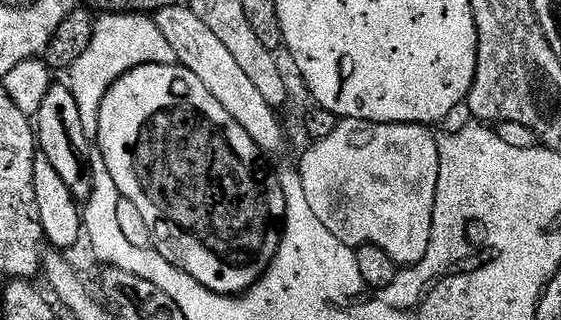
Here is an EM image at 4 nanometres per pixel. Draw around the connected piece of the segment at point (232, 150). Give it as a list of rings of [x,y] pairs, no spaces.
[[[177,63],[147,64],[138,66],[127,72],[122,78],[118,78],[118,82],[114,82],[114,86],[110,86],[106,98],[102,98],[102,110],[98,118],[98,134],[95,139],[100,143],[98,151],[104,155],[106,170],[110,170],[110,175],[114,177],[114,186],[118,186],[121,197],[129,199],[130,202],[134,202],[135,206],[138,206],[143,221],[149,226],[151,247],[155,248],[158,254],[162,254],[162,258],[166,258],[166,262],[170,262],[180,271],[190,274],[190,278],[202,282],[202,286],[206,286],[206,290],[217,292],[223,296],[239,296],[240,293],[247,292],[260,281],[280,245],[280,234],[284,227],[284,215],[286,214],[286,198],[282,194],[282,186],[279,179],[275,175],[271,176],[267,166],[260,161],[262,153],[260,147],[254,142],[254,138],[250,138],[250,134],[246,134],[246,130],[242,130],[242,126],[238,126],[238,122],[234,122],[234,118],[230,118],[230,114],[223,108],[222,102],[218,102],[218,98],[214,98],[214,94],[210,94],[210,90],[206,90],[205,84],[194,74],[190,74],[188,68],[181,68]]]

